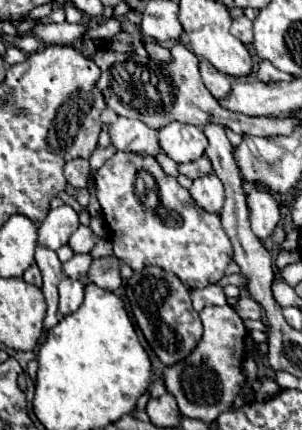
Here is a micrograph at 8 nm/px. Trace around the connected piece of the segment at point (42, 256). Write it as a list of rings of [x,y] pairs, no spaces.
[[[38,246],[36,248],[36,264],[42,270],[42,278],[44,278],[42,292],[44,292],[44,298],[48,304],[48,312],[44,318],[44,330],[52,330],[58,324],[58,290],[56,290],[56,286],[64,276],[62,262],[58,260],[56,252],[52,252],[44,246]]]

